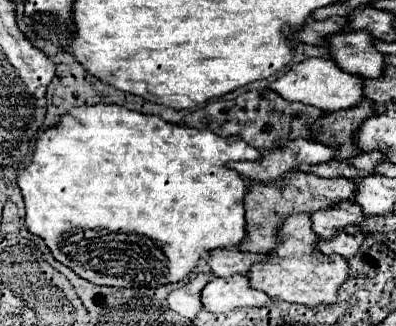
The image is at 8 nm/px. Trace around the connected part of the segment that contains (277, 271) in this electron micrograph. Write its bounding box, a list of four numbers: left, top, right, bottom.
[249,214,349,304]

